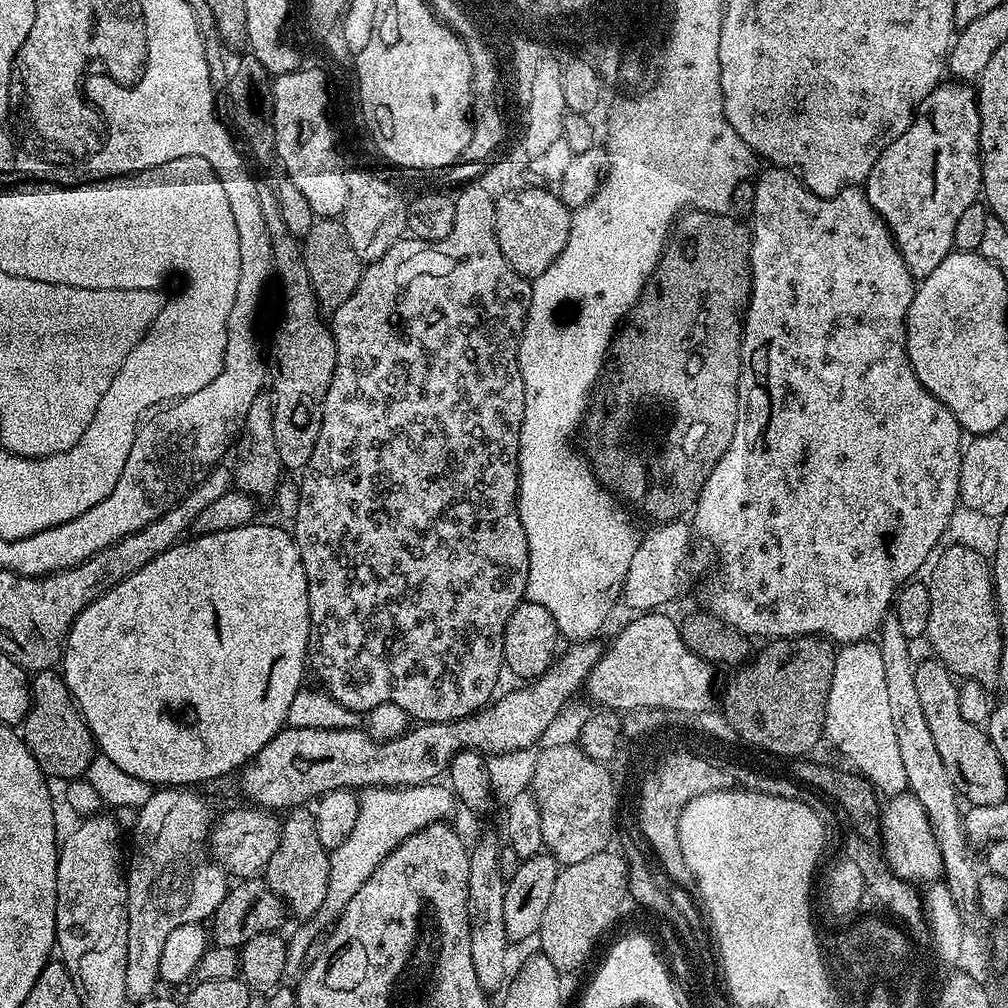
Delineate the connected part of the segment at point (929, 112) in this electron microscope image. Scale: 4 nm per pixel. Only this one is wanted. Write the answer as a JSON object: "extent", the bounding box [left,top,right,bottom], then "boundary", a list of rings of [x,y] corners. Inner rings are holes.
{"extent":[866,82,982,278],"boundary":[[[941,82],[938,87],[927,96],[922,103],[916,108],[916,114],[913,116],[910,126],[882,154],[878,154],[878,162],[874,162],[874,170],[870,170],[866,181],[866,195],[874,210],[884,223],[887,224],[889,232],[892,234],[896,247],[899,248],[910,274],[914,278],[923,278],[930,274],[930,270],[935,270],[938,262],[946,258],[949,252],[953,251],[952,243],[954,242],[954,229],[958,227],[958,218],[962,218],[962,213],[966,206],[977,203],[981,195],[982,185],[980,183],[980,111],[976,105],[976,89],[964,82]]]}

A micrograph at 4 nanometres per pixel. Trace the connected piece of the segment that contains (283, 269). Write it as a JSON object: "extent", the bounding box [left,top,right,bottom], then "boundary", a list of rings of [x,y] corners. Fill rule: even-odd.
{"extent":[258,182,336,470],"boundary":[[[266,182],[258,183],[258,203],[266,218],[266,230],[270,230],[270,246],[274,250],[275,279],[280,280],[280,292],[284,295],[284,313],[276,324],[276,333],[270,340],[270,395],[272,397],[272,425],[274,446],[278,446],[278,458],[285,469],[302,470],[314,454],[318,434],[322,430],[322,414],[326,402],[326,390],[336,369],[336,340],[331,327],[320,315],[322,309],[316,300],[310,274],[306,270],[301,241],[282,222],[278,211],[275,187]]]}

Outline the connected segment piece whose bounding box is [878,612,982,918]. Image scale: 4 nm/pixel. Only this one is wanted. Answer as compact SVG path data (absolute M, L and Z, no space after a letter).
M889 612L887 615L884 616L883 622L880 626L880 630L878 633L878 643L880 645L880 649L882 650L883 669L886 672L886 690L889 691L890 718L893 719L895 734L898 735L898 750L901 751L902 766L905 767L909 791L913 795L915 795L917 800L919 800L920 804L922 804L925 812L927 812L929 822L931 823L931 828L933 829L933 832L935 832L935 837L937 839L938 846L941 849L941 856L942 856L942 860L944 864L944 871L943 871L944 883L947 885L948 889L950 890L951 897L954 898L955 904L959 906L961 915L971 918L971 916L974 915L975 913L978 914L980 910L979 909L979 896L977 894L977 890L978 890L978 886L980 885L980 878L982 875L982 864L981 864L979 855L977 858L975 854L975 852L977 852L975 850L975 847L969 843L968 836L965 833L962 808L959 808L958 806L958 796L956 794L956 792L958 792L958 786L950 778L949 771L946 770L946 766L942 765L942 758L939 757L938 750L934 746L933 734L930 733L929 723L926 722L926 716L923 713L922 704L919 701L919 697L918 697L917 682L916 682L916 665L918 662L916 658L913 658L910 652L910 646L911 646L910 640L904 635L903 629L901 627L901 623L899 621L899 616L895 612Z

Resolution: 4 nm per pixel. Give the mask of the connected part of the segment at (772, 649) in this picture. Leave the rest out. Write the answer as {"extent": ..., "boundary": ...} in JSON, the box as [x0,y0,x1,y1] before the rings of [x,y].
{"extent":[722,636,837,756],"boundary":[[[820,636],[774,638],[767,644],[733,673],[735,675],[724,690],[722,712],[730,712],[730,718],[746,734],[747,739],[765,747],[769,755],[800,756],[823,739],[825,706],[828,704],[837,649],[831,641]]]}

